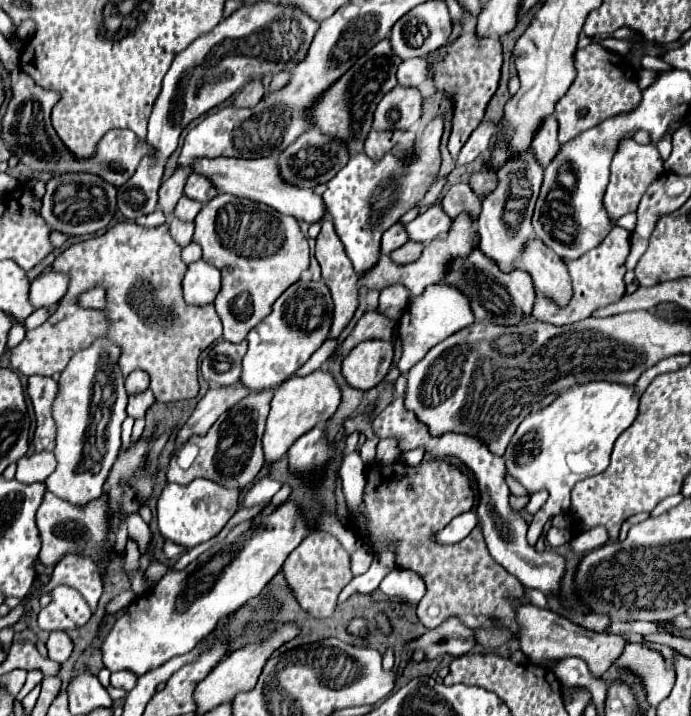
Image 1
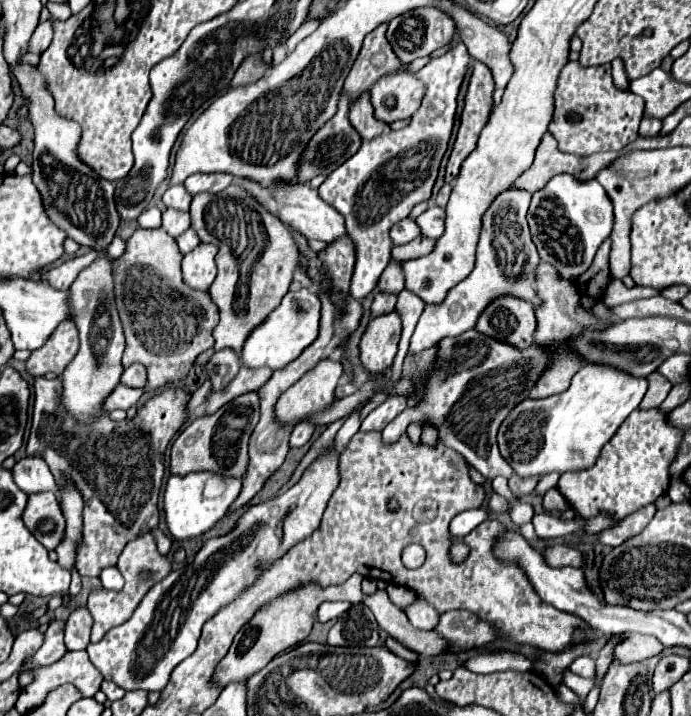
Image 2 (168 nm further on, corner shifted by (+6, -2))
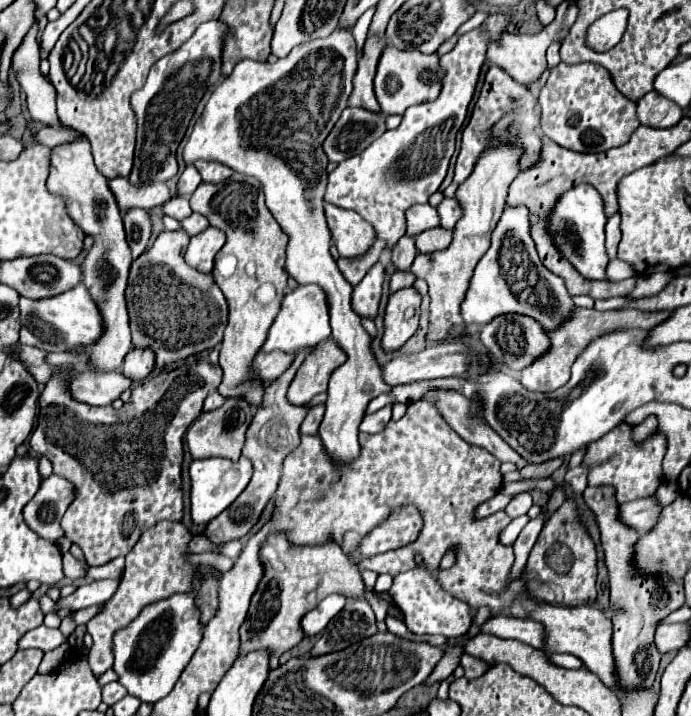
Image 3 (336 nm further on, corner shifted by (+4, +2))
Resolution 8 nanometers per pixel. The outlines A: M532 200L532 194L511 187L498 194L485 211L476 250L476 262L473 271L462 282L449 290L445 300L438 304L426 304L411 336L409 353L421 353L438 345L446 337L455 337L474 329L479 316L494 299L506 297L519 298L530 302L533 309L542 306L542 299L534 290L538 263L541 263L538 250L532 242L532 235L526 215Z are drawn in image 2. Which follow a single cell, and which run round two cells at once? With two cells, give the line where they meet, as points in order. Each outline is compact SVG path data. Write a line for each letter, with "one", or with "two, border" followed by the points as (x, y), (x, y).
A: one

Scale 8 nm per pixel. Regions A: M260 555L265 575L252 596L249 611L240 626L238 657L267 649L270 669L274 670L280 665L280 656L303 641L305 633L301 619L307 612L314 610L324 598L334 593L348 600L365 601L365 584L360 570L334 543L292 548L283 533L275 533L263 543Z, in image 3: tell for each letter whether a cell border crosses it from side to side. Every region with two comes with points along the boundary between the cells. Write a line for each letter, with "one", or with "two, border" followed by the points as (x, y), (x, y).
A: one

